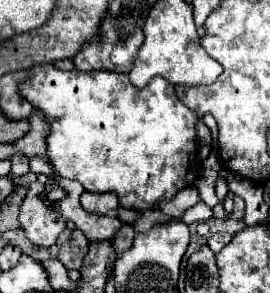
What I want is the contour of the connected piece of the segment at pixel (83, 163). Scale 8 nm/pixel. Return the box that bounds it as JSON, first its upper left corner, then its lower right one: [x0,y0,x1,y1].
[21,65,201,209]

